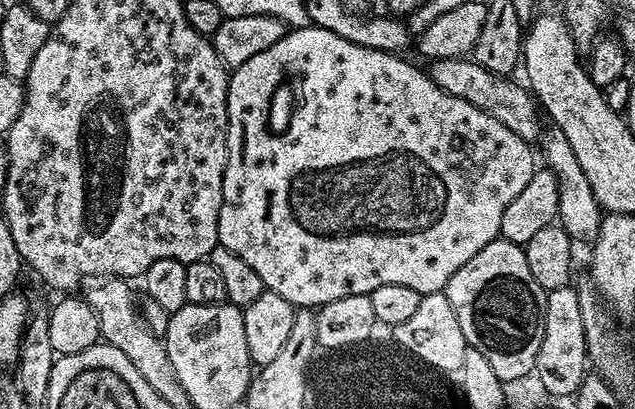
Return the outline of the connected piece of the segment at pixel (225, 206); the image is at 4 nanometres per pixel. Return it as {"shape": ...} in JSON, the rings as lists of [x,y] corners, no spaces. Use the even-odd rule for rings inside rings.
{"shape":[[[316,27],[294,29],[286,32],[285,37],[279,39],[279,43],[275,43],[275,47],[267,47],[267,51],[254,55],[251,59],[247,59],[247,63],[232,70],[229,78],[229,158],[223,179],[223,199],[219,211],[217,239],[220,245],[227,247],[227,251],[235,251],[235,255],[239,255],[239,259],[244,259],[259,274],[259,279],[263,279],[268,292],[283,295],[283,299],[287,299],[287,303],[291,303],[295,307],[320,307],[327,303],[335,303],[335,299],[347,299],[347,295],[368,295],[375,291],[375,287],[387,287],[387,283],[399,283],[399,287],[411,287],[411,291],[419,291],[423,295],[439,293],[444,290],[451,275],[455,275],[455,271],[459,271],[459,267],[463,267],[463,263],[467,263],[467,259],[475,259],[475,255],[479,255],[479,251],[483,251],[483,247],[487,247],[487,243],[498,240],[503,223],[503,211],[507,211],[507,203],[511,203],[511,199],[515,199],[515,195],[519,195],[519,191],[523,191],[523,187],[527,187],[533,174],[535,162],[533,162],[533,153],[529,149],[532,149],[530,142],[507,131],[507,127],[503,127],[503,123],[499,123],[499,119],[479,111],[479,107],[475,107],[455,95],[447,95],[447,91],[443,91],[429,78],[428,72],[424,68],[420,69],[419,66],[404,61],[396,52],[363,47],[359,43],[343,39],[335,31]]]}

